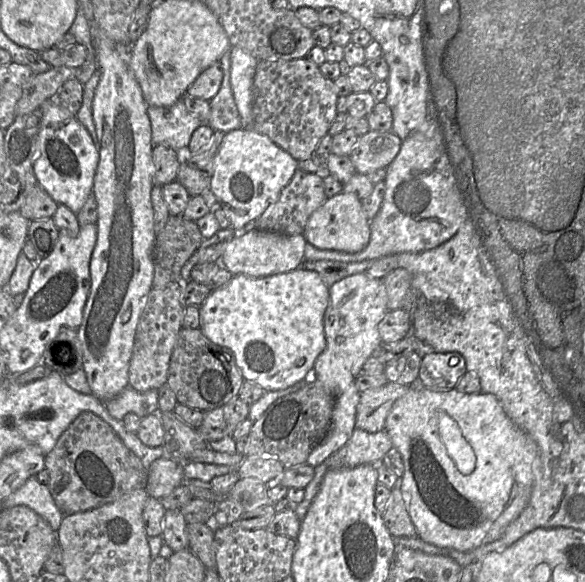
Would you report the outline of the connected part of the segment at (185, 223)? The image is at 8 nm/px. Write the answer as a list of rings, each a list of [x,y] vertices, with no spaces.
[[[170,215],[164,229],[156,236],[152,288],[162,289],[171,282],[179,281],[183,266],[198,250],[202,241],[202,234],[195,221],[183,215]]]

